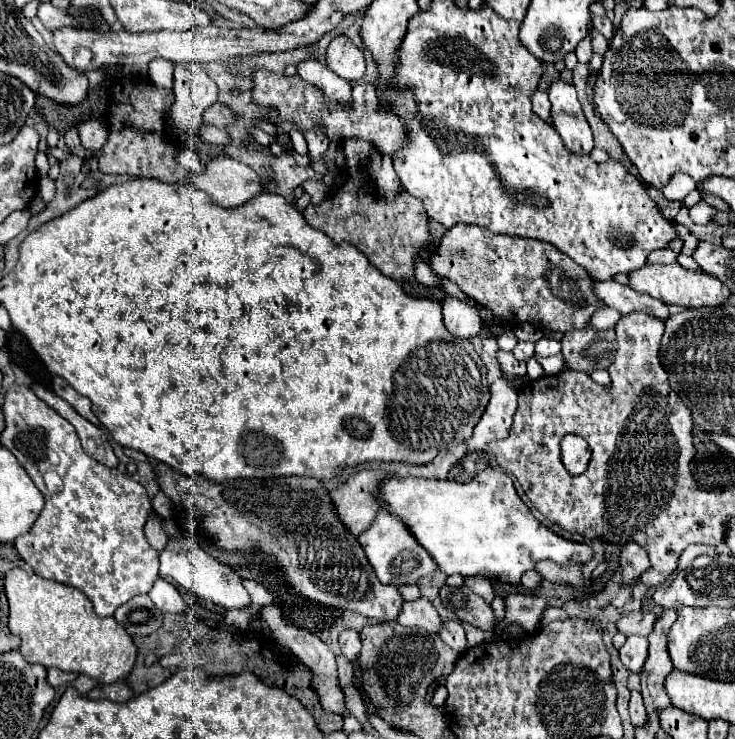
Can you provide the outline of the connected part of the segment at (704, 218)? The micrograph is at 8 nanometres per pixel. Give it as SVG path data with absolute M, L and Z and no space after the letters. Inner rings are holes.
M700 201L700 203L696 203L694 207L690 207L688 213L690 213L690 217L692 217L694 223L706 225L706 223L712 219L712 215L716 215L716 209L712 209L706 201Z

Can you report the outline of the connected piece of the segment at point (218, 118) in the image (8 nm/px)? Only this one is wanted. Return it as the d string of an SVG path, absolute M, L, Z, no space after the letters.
M214 103L206 113L204 113L204 123L206 125L216 125L216 127L226 127L234 121L234 113L226 109L222 103Z

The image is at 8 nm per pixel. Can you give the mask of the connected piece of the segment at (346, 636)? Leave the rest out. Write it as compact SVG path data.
M344 629L340 633L340 651L344 653L346 659L356 661L358 653L360 653L360 641L358 641L358 631L354 629Z

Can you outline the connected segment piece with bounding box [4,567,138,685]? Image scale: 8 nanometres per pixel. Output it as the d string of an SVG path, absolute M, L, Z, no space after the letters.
M20 567L4 575L4 587L10 603L8 627L22 639L20 651L28 663L88 675L102 685L112 685L130 675L138 653L132 637L114 617L100 619L80 589L28 575Z

